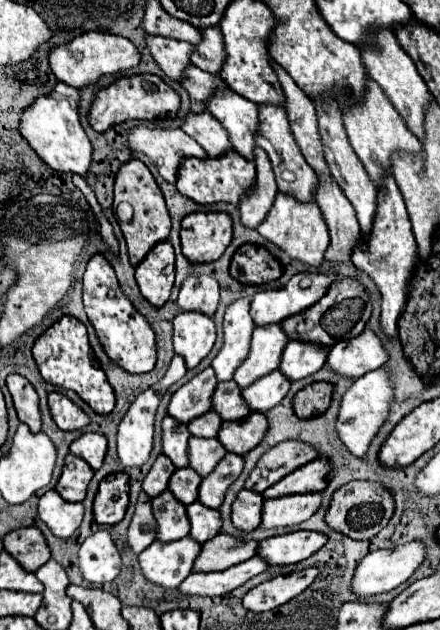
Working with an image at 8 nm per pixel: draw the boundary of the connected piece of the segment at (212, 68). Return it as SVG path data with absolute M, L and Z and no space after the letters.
M218 27L214 29L202 29L202 41L196 45L196 51L192 53L192 65L200 67L202 71L208 71L212 75L220 75L222 65L226 61L226 49L224 49L224 37Z

